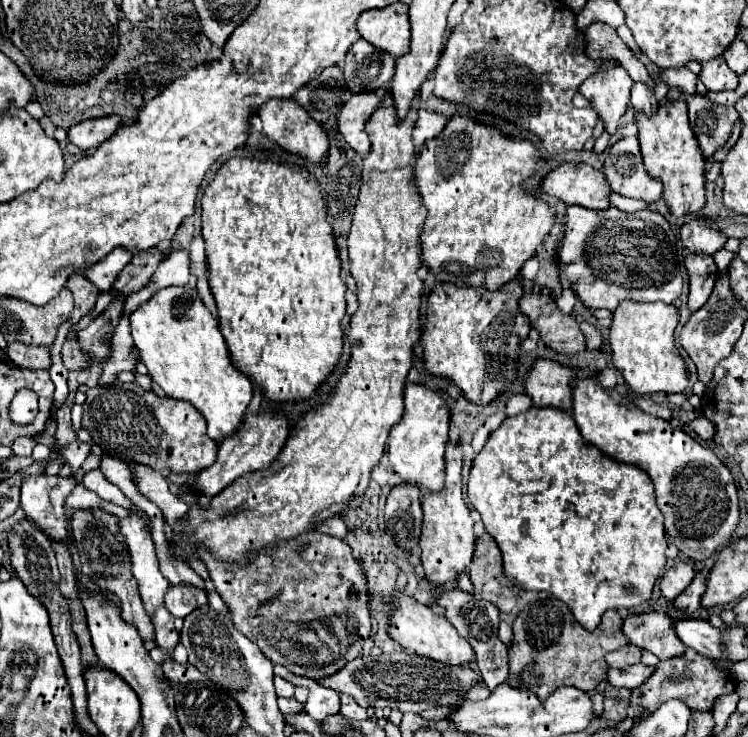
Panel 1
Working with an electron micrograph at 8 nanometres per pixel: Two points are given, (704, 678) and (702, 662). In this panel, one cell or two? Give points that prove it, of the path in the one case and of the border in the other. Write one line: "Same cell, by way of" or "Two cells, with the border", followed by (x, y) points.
Same cell, by way of (700, 670)

